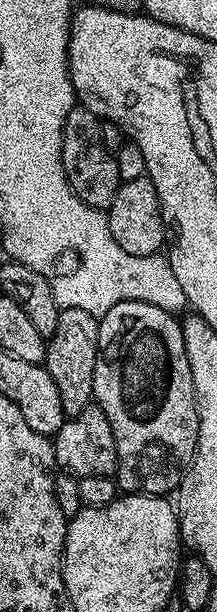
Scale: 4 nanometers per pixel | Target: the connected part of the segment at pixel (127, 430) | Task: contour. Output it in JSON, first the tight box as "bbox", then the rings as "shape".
{"bbox":[93,301,199,496],"shape":[[[123,301],[115,305],[106,315],[100,316],[97,325],[97,360],[95,361],[95,385],[93,398],[96,406],[103,409],[107,421],[111,421],[111,429],[115,433],[117,446],[117,486],[122,492],[131,495],[160,495],[168,496],[181,486],[181,479],[193,465],[193,454],[197,448],[199,437],[199,413],[195,397],[195,381],[191,381],[191,365],[187,363],[187,345],[183,345],[183,333],[178,316],[162,307],[156,307],[143,301]]]}

